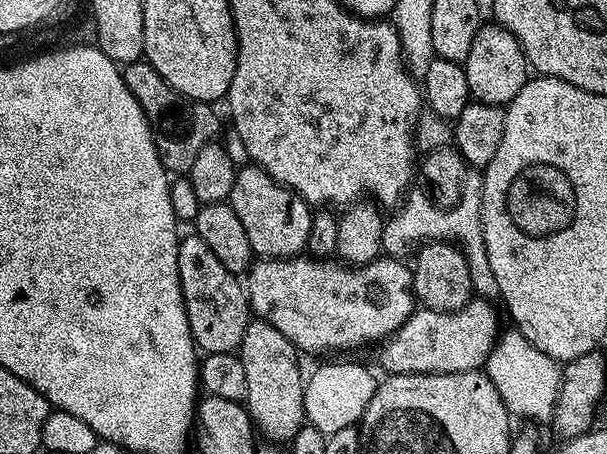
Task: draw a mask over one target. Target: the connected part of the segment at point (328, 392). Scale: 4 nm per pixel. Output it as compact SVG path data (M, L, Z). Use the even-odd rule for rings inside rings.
M326 363L311 375L309 372L305 384L306 423L329 437L332 433L340 433L340 429L361 424L362 414L368 409L368 401L372 401L379 380L374 379L368 368L358 363Z

